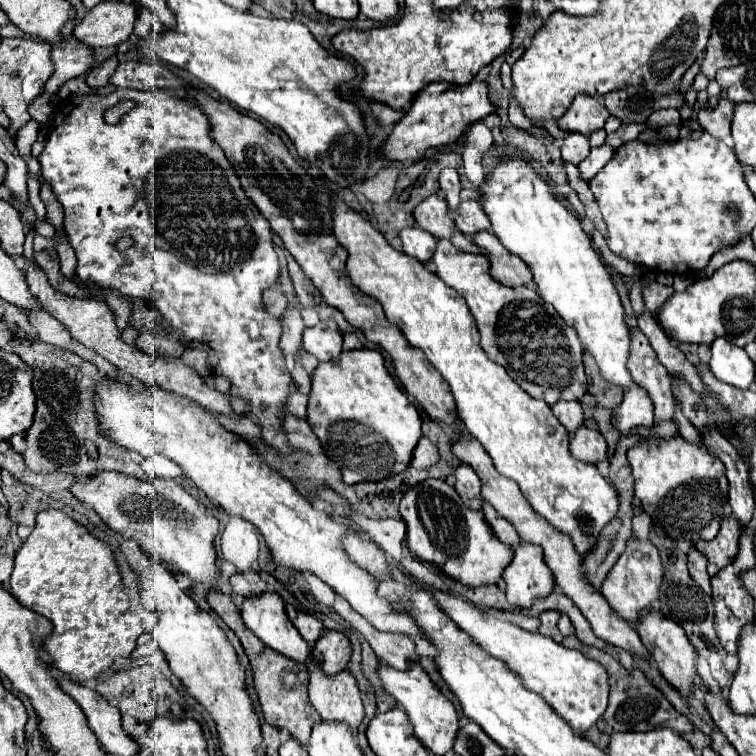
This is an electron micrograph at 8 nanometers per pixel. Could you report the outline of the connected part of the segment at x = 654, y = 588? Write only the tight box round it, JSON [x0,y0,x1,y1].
[602,540,664,626]

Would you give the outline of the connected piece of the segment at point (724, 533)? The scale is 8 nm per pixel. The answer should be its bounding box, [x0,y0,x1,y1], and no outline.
[696,518,740,576]

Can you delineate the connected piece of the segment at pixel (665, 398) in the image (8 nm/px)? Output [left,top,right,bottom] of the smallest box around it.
[628,326,676,422]

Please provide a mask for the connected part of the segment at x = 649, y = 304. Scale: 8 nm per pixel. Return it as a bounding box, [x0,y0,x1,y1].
[644,282,674,314]

